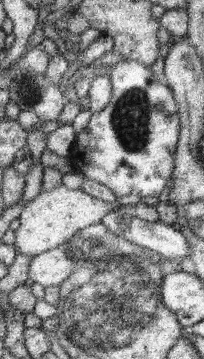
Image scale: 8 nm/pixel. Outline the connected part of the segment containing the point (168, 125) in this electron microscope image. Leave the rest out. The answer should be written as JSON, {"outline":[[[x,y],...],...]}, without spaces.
{"outline":[[[121,60],[111,66],[111,75],[109,75],[109,78],[110,83],[113,85],[113,96],[110,99],[110,102],[105,109],[102,109],[97,113],[92,113],[87,127],[76,135],[76,140],[71,148],[68,159],[70,160],[70,164],[74,167],[74,171],[81,172],[89,179],[102,183],[105,187],[111,189],[117,197],[140,195],[144,200],[153,202],[160,193],[163,193],[169,175],[174,173],[174,159],[176,158],[175,147],[178,147],[177,139],[180,139],[180,119],[177,117],[178,103],[175,101],[174,92],[171,91],[169,86],[159,83],[159,81],[153,77],[151,69],[147,69],[146,64],[137,63],[131,60]]]}

